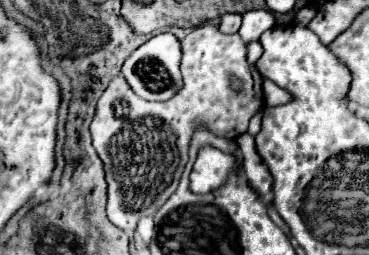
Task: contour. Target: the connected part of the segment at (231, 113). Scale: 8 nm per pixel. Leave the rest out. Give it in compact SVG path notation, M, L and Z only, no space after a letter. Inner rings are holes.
M202 24L194 28L184 40L182 40L182 78L184 86L182 90L172 96L168 102L146 102L128 90L128 84L122 76L114 78L110 86L104 90L104 94L98 100L94 120L90 124L92 132L92 146L96 148L98 156L104 162L106 180L108 180L108 220L122 228L124 232L132 234L136 228L136 222L142 216L150 216L174 190L182 176L182 170L186 166L186 146L192 132L192 126L204 122L210 126L212 134L226 136L234 134L240 136L246 132L250 118L264 106L262 96L262 80L256 68L252 68L246 62L246 44L240 40L238 34L222 34L216 24ZM234 74L242 80L240 92L230 92L228 88L228 76Z

